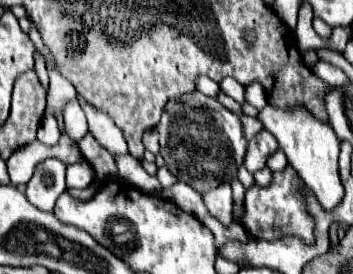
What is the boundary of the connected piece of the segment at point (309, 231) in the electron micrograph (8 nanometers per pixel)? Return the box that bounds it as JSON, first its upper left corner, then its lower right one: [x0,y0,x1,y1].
[239,165,315,245]

